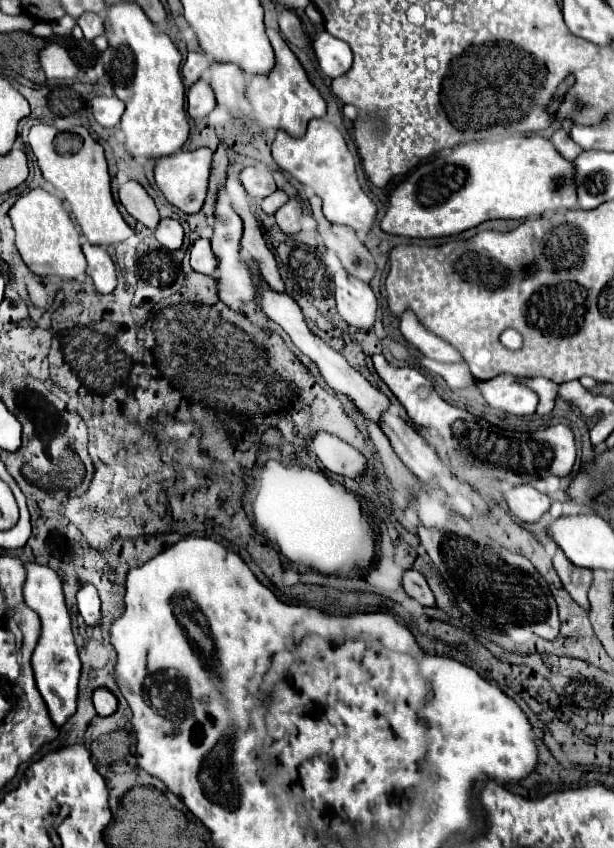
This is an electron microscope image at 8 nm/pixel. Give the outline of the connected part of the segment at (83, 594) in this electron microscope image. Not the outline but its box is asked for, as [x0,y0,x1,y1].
[77,584,101,626]

